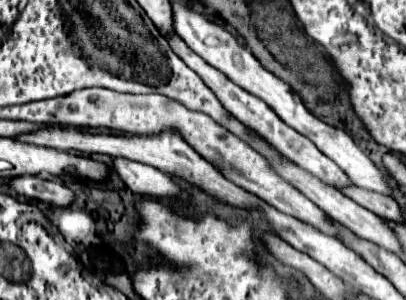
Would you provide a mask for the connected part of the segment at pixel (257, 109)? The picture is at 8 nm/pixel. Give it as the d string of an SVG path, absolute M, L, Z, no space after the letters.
M172 33L170 37L166 37L166 41L170 43L170 49L172 49L192 71L196 71L196 73L200 75L200 79L202 79L208 87L212 87L214 95L220 99L220 103L226 107L226 111L230 111L230 113L232 113L236 119L240 119L242 123L248 123L248 127L252 127L252 129L258 131L264 139L268 139L268 143L272 143L284 157L288 157L288 159L294 161L298 167L306 169L308 173L312 173L314 177L318 177L322 183L326 183L326 185L330 185L330 187L334 187L334 189L338 189L338 191L344 189L344 187L352 187L352 185L354 185L354 183L348 179L348 175L346 175L332 159L328 159L314 143L310 143L308 137L300 135L300 133L294 131L290 125L286 125L286 123L274 113L274 109L268 107L268 103L264 103L260 97L248 93L246 89L238 87L236 83L232 83L232 81L230 81L222 71L218 71L216 67L204 63L204 59L200 59L178 35Z

